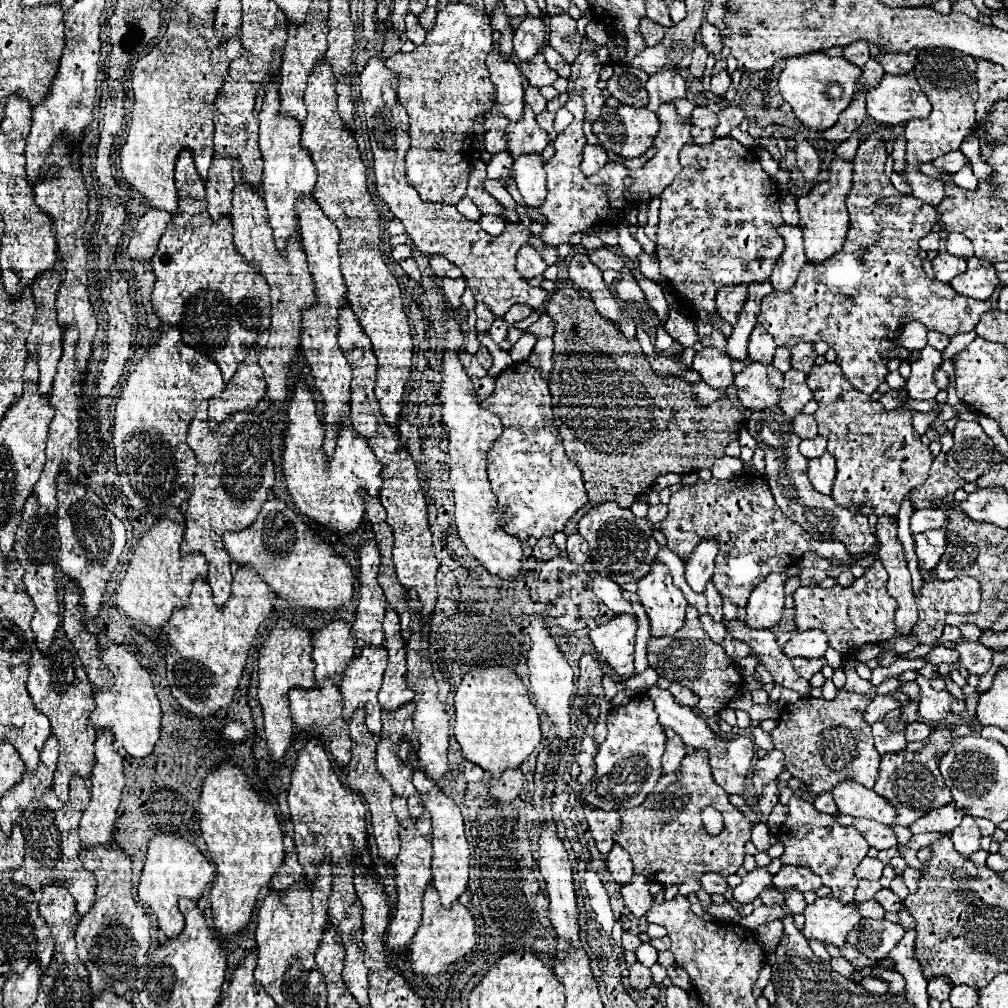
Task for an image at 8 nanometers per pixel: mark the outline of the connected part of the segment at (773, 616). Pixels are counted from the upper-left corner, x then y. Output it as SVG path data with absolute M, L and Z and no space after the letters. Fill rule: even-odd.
M787 569L779 573L769 573L759 587L753 589L747 603L747 619L745 623L753 629L769 629L783 617L785 593L783 587L789 579Z

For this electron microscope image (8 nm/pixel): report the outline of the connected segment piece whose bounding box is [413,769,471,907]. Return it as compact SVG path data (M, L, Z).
M421 769L415 771L413 783L417 791L421 793L425 809L431 813L431 823L433 823L433 887L441 895L441 905L443 907L453 907L453 903L459 899L459 895L467 889L469 881L469 843L465 837L463 829L463 817L459 807L449 799L431 779L425 777Z

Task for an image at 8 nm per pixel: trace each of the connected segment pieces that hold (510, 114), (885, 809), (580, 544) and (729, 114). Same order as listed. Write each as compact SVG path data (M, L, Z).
M495 49L487 57L487 69L497 97L485 119L484 144L490 154L496 154L504 150L504 144L499 144L499 136L503 135L505 127L523 117L523 75L513 59L503 59Z
M843 781L831 793L835 797L839 813L873 819L889 827L893 827L897 819L897 811L887 799L877 795L873 789L859 785L857 781Z
M573 533L567 537L567 557L571 559L571 563L575 565L585 565L587 563L587 553L589 553L589 547L587 547L587 541L579 535L579 533Z
M727 107L723 111L717 113L719 115L719 125L715 127L715 137L721 139L721 137L727 137L731 133L731 129L739 127L739 123L743 121L745 113L739 109L739 107Z

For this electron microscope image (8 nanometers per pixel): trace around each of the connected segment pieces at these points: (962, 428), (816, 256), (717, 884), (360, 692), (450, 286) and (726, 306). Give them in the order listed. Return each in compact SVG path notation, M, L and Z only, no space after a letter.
M957 421L953 429L953 447L947 453L947 463L965 481L977 481L991 467L995 453L991 437L977 421Z
M833 157L831 163L831 177L823 183L817 183L805 197L797 201L799 207L799 227L803 229L803 241L805 241L805 253L809 263L823 263L831 253L837 253L847 237L849 231L849 217L845 207L845 197L851 189L851 163L845 163L837 157Z
M705 873L701 877L701 889L705 889L709 895L713 893L725 893L729 887L727 887L727 881L721 877L721 875L715 875L715 873Z
M363 647L361 655L347 667L339 691L343 695L343 719L349 721L357 707L365 707L365 725L373 735L381 733L381 711L377 693L387 666L387 651L383 647Z
M459 277L459 279L443 279L441 281L441 293L445 295L447 303L453 309L461 309L461 305L463 305L461 303L461 295L463 295L465 287L467 287L467 283L465 283L463 277Z
M747 285L719 289L717 291L717 315L729 325L735 325L745 299L747 299Z

